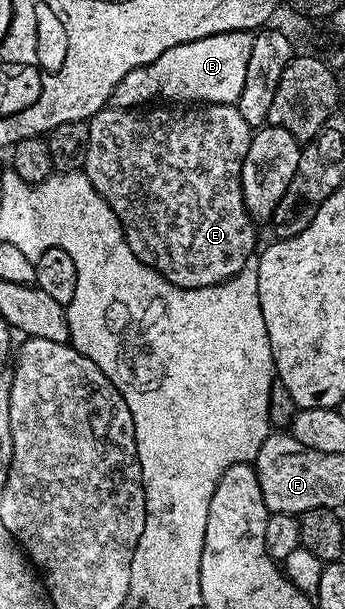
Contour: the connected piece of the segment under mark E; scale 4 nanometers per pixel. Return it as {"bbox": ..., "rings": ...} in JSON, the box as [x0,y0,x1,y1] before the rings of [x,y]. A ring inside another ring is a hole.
{"bbox":[84,104,255,288],"rings":[[[196,104],[179,111],[182,112],[179,116],[169,116],[166,112],[157,116],[156,113],[150,111],[154,110],[138,110],[133,115],[124,115],[123,109],[107,106],[100,109],[95,116],[90,117],[88,121],[90,125],[88,158],[84,158],[84,171],[88,182],[92,182],[95,190],[101,194],[104,202],[108,202],[108,206],[116,214],[132,254],[136,254],[136,258],[140,258],[140,262],[152,266],[152,270],[156,270],[165,280],[172,282],[178,288],[207,288],[222,284],[225,280],[231,280],[255,255],[254,244],[250,241],[250,235],[253,234],[255,225],[246,212],[242,193],[242,167],[244,158],[248,154],[252,129],[248,126],[248,122],[244,122],[244,118],[240,118],[240,110],[237,106],[232,104]]]}

